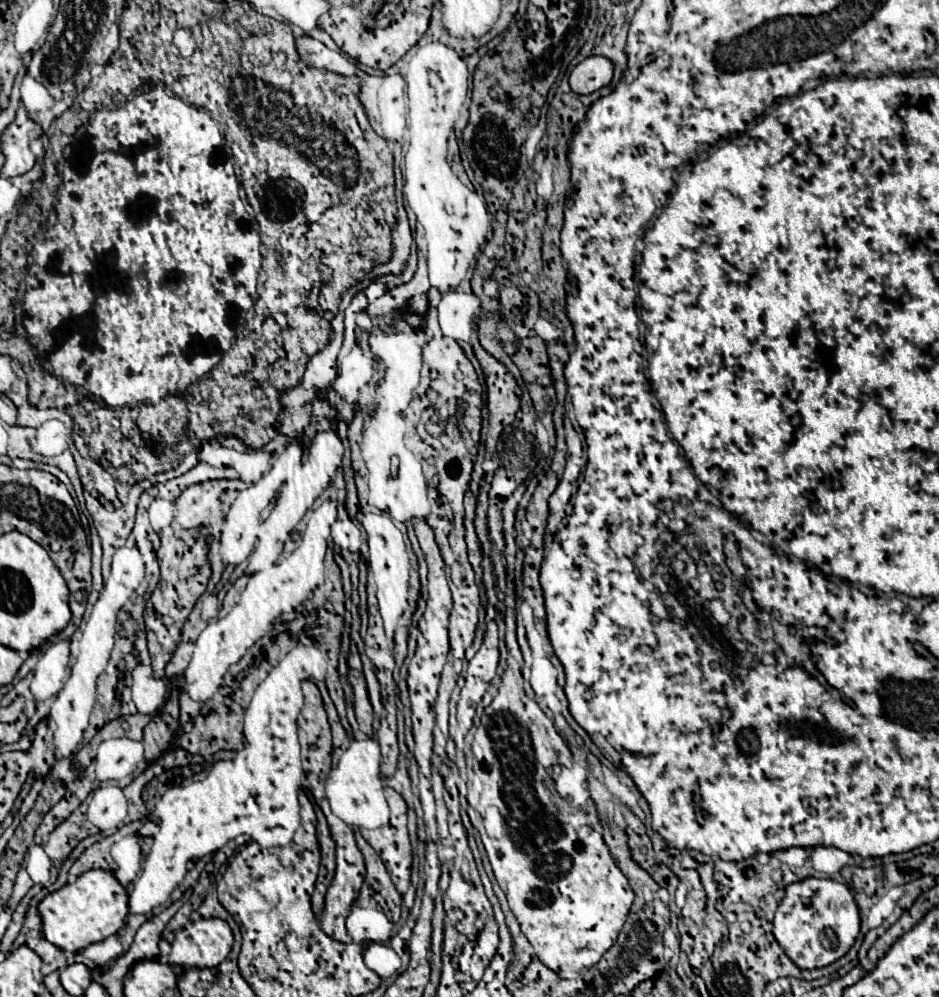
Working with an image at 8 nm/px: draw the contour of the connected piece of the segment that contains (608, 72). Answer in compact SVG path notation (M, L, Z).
M589 56L577 64L569 76L571 90L575 94L591 94L603 86L609 86L613 80L615 64L605 56Z

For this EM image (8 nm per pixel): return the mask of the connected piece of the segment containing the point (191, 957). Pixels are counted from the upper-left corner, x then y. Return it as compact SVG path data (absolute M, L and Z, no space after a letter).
M201 918L197 922L187 922L183 930L175 934L175 942L171 944L169 964L173 966L193 966L193 968L213 968L219 966L233 946L233 932L229 924L221 918Z

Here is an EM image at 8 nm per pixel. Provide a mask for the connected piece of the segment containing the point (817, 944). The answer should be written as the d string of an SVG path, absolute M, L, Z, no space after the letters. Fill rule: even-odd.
M805 878L801 882L793 882L785 888L785 898L781 900L775 920L773 920L773 934L779 942L779 946L785 950L785 954L799 966L799 968L821 968L835 960L839 960L847 950L853 946L857 934L859 934L859 910L853 900L853 894L849 888L841 882L835 882L831 878Z

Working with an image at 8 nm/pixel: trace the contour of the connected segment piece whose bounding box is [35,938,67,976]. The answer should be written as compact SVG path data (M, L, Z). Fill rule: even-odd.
M45 938L37 944L35 952L37 952L39 958L43 960L43 968L41 968L41 972L43 972L45 976L51 974L51 972L55 972L55 970L63 970L63 968L67 966L67 960L65 960L63 950L57 948L57 946L53 946L53 944L47 942Z

